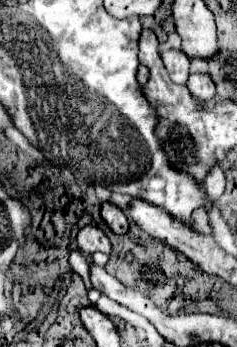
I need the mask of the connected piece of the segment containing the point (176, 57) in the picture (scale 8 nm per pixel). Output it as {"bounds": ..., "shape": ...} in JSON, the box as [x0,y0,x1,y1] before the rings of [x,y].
{"bounds":[160,50,190,84],"shape":[[[164,50],[160,56],[162,56],[162,62],[164,62],[164,66],[166,66],[172,82],[186,84],[190,58],[182,50]]]}

